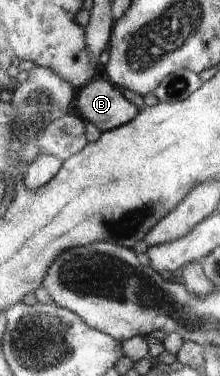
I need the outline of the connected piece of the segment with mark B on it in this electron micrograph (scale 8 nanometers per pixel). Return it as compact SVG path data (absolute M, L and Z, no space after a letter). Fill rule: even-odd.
M97 76L78 95L81 118L101 132L119 128L138 114L138 106L127 100L106 77Z

